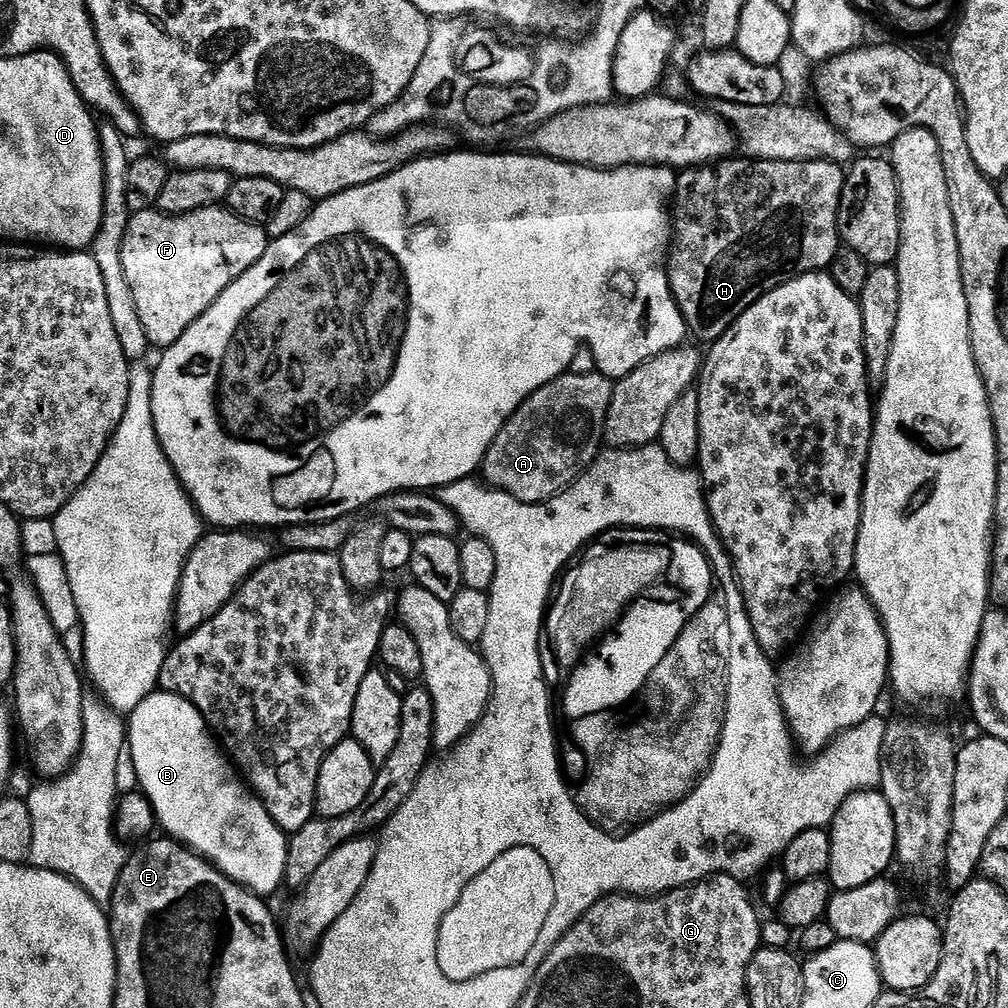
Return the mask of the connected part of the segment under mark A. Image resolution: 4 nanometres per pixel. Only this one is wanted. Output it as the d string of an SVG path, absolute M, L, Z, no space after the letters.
M596 370L585 376L565 374L542 386L520 405L513 416L508 417L502 430L488 447L482 465L483 479L497 492L505 492L515 500L521 500L523 504L542 504L560 495L583 476L601 455L604 419L610 410L613 387L613 381L607 376L601 376Z

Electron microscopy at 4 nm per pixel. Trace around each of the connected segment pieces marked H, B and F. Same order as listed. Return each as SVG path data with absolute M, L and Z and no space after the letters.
M729 158L721 160L714 164L705 164L698 168L685 168L677 175L676 187L674 189L674 239L670 244L670 251L666 257L666 271L668 273L668 285L672 287L672 297L676 299L676 305L680 308L680 313L687 324L689 333L700 340L708 340L707 342L715 342L720 335L733 324L739 316L746 314L746 310L750 306L754 306L754 302L758 302L758 298L762 298L766 294L770 294L770 290L774 290L779 284L784 284L787 280L793 280L796 276L804 276L807 272L824 272L831 269L832 260L836 257L836 253L841 251L842 241L840 238L840 202L845 195L844 177L845 169L839 163L831 160L798 160L798 161L764 161L764 160L747 160L745 158Z
M151 692L126 720L126 748L130 756L132 752L132 768L140 779L139 791L148 797L157 825L165 828L171 839L197 852L235 884L246 889L260 886L274 893L274 884L280 884L278 876L284 876L282 862L288 857L289 837L270 830L270 822L262 824L262 820L252 822L248 832L218 830L218 814L226 810L204 804L204 770L208 770L208 762L204 768L204 735L209 731L202 714L186 698L175 692Z
M224 206L199 208L196 212L187 212L185 216L165 216L164 213L159 210L147 210L135 213L128 221L126 238L120 249L122 250L122 266L126 270L126 282L130 282L130 290L134 294L134 306L138 310L138 318L146 330L146 338L148 339L149 345L156 347L157 344L157 349L163 350L169 348L174 342L178 342L178 338L182 338L182 334L186 329L188 329L238 277L242 274L246 274L246 270L250 270L250 266L254 266L254 262L258 262L258 258L262 258L262 254L267 250L269 243L268 233L261 225L251 224L242 218L238 218Z

